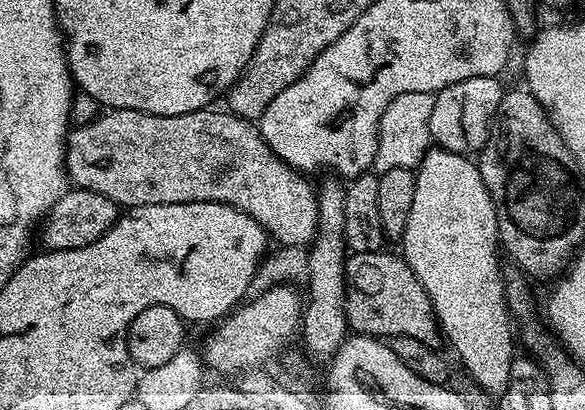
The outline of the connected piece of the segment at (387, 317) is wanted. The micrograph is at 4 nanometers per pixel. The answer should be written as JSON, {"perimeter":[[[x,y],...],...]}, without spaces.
{"perimeter":[[[388,250],[377,252],[351,252],[347,258],[347,293],[345,314],[352,333],[376,338],[408,335],[430,346],[441,340],[439,321],[431,305],[425,286],[413,274],[402,255]]]}

